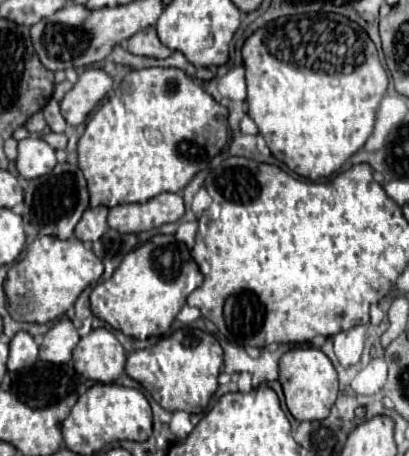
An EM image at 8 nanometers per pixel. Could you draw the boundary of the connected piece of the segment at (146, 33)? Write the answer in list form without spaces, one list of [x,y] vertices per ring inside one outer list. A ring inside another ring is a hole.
[[[145,27],[145,29],[137,31],[133,37],[129,37],[127,49],[133,55],[145,55],[145,57],[155,57],[155,59],[165,59],[171,55],[171,49],[165,47],[157,39],[155,27]]]

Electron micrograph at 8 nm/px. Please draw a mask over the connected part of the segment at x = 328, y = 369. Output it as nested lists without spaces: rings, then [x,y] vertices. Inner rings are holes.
[[[289,349],[279,359],[278,381],[285,393],[289,413],[297,421],[321,421],[337,399],[337,371],[321,349]]]

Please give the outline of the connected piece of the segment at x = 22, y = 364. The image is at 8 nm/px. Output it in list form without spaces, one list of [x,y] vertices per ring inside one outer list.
[[[19,331],[11,343],[9,343],[9,361],[7,369],[9,371],[21,371],[27,367],[33,367],[37,359],[37,343],[27,331]]]

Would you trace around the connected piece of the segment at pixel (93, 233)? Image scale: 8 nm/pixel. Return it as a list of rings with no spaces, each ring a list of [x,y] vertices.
[[[101,205],[101,207],[85,211],[85,215],[81,217],[81,221],[75,227],[75,237],[83,243],[87,243],[87,241],[93,243],[105,231],[107,231],[107,209]]]

